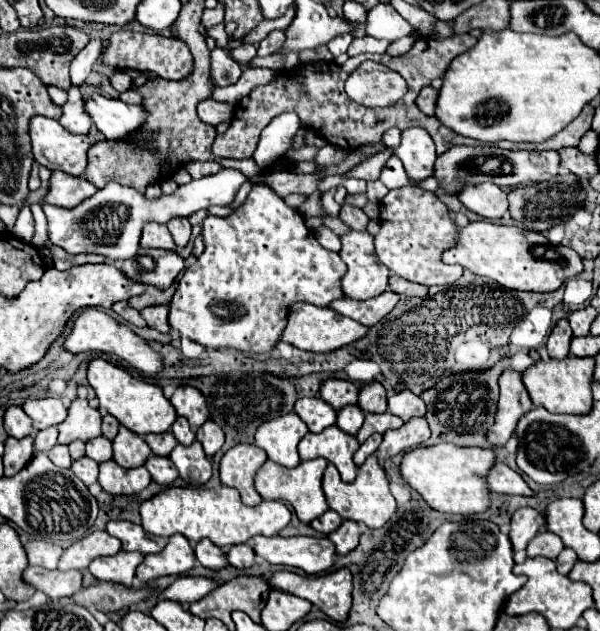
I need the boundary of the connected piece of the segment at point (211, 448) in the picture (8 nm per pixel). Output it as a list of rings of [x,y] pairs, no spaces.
[[[209,420],[209,422],[205,422],[205,426],[201,426],[197,430],[197,440],[201,442],[205,454],[213,456],[215,452],[221,450],[225,436],[223,436],[223,430],[213,420]]]

